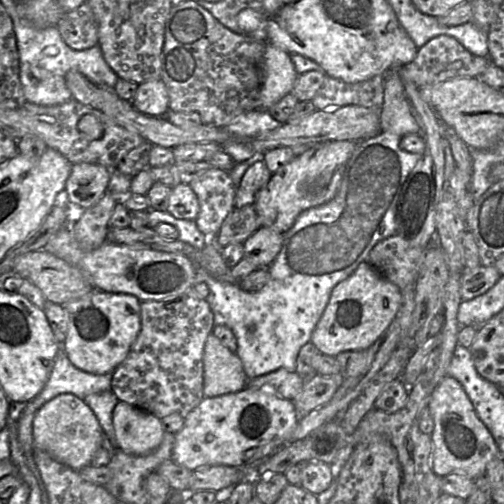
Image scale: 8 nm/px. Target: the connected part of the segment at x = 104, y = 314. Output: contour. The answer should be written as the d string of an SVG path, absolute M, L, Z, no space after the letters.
M94 289L62 305L68 314L65 351L74 366L85 372L113 373L129 354L141 327L141 301L131 294Z

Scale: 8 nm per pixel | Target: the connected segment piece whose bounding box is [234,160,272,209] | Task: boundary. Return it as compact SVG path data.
M254 162L244 173L239 186L236 188L234 208L240 209L255 203L260 190L269 182L272 173L265 162Z

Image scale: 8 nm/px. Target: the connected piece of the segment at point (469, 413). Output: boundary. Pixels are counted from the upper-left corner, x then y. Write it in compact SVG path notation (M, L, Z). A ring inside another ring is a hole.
M447 375L439 383L427 407L434 420L432 469L437 476L460 473L475 480L484 475L488 462L502 455L492 434L477 416L463 386L455 378Z

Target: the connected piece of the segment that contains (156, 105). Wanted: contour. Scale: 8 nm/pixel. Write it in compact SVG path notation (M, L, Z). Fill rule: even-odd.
M162 78L139 84L132 105L141 113L165 116L169 110L169 97Z

